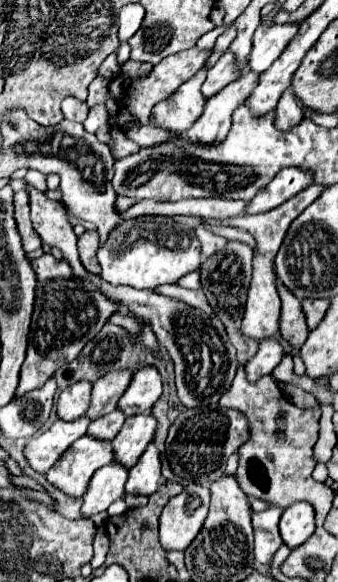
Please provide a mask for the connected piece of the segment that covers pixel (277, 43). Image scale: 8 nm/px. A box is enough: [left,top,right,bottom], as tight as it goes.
[249,21,297,73]

